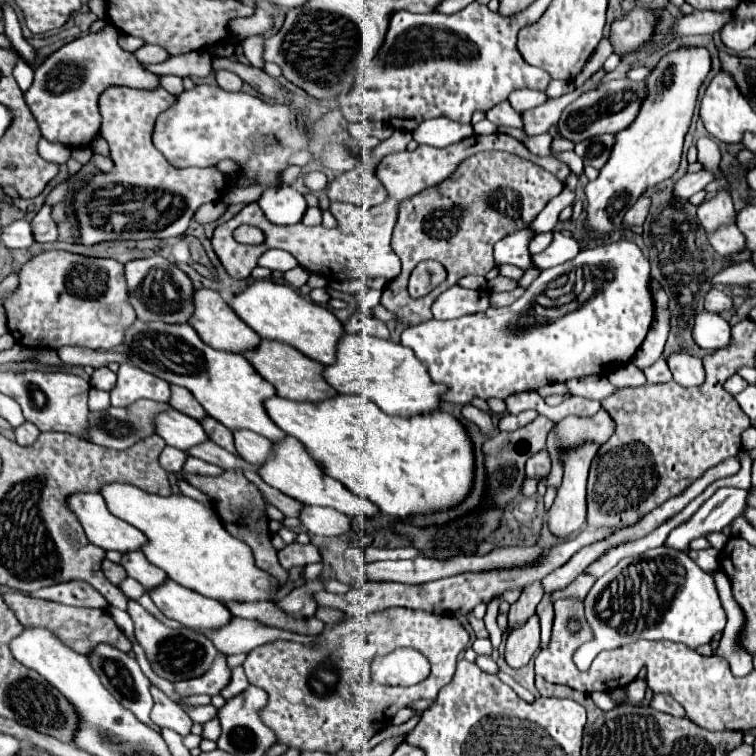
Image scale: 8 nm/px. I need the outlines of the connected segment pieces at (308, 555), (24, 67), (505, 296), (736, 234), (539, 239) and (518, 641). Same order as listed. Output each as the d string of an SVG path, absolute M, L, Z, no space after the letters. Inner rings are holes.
M291 543L287 545L283 551L277 553L279 561L285 569L291 569L295 565L305 567L309 563L321 563L321 553L315 545L307 543L307 545L299 545L299 543Z
M19 59L19 63L17 63L13 75L15 75L17 85L19 85L21 91L25 93L25 91L31 87L31 81L33 81L33 69L31 69L23 59Z
M517 287L509 293L499 293L499 295L491 295L491 307L503 307L503 305L511 305L515 299L519 299L523 295L523 289Z
M723 225L719 227L715 233L707 233L707 239L711 243L711 247L719 253L719 255L729 255L729 253L739 253L743 249L745 237L743 233L737 229L737 225Z
M549 231L549 233L541 233L541 235L537 235L531 243L529 243L529 251L531 253L541 253L541 251L545 251L549 245L551 245L551 241L553 241L553 233Z
M533 615L521 631L513 631L507 635L505 661L511 669L519 669L529 663L529 659L539 649L539 619Z

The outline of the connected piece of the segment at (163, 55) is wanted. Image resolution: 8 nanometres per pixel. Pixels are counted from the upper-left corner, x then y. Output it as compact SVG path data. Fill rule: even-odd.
M143 45L141 49L135 51L135 57L137 57L141 63L163 63L163 61L167 61L171 55L169 55L163 47Z

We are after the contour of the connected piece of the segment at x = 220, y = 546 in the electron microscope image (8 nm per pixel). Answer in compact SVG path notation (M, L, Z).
M107 483L103 485L101 495L115 517L131 523L147 537L147 543L141 547L143 555L149 563L163 569L167 577L175 583L223 603L233 599L273 599L277 581L255 565L253 553L243 541L223 529L211 505L185 497L181 493L173 493L167 497L151 495L127 483Z

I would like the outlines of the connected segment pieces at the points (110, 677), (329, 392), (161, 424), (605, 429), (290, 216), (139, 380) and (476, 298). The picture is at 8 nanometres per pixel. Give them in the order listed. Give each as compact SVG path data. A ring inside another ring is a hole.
M97 645L97 647L87 655L87 659L91 661L95 673L99 675L103 687L107 687L109 693L111 693L125 709L129 709L141 723L145 723L145 725L153 727L157 733L161 733L161 729L149 719L149 713L151 713L151 707L153 707L151 683L149 683L149 679L141 673L139 663L137 663L131 655L121 653L119 649L111 647L111 645Z
M261 339L261 345L257 345L257 349L253 351L243 351L243 357L253 365L253 369L265 381L269 381L275 387L279 397L293 399L293 401L321 401L321 399L337 395L337 391L321 377L323 365L305 357L297 349L291 349L291 345Z
M175 409L157 413L153 417L153 427L155 433L163 437L169 447L177 447L181 451L187 451L189 447L199 445L207 439L199 421L193 421L191 417L185 417Z
M601 409L593 417L567 417L561 423L557 423L547 439L547 451L551 453L551 461L553 461L553 471L547 477L547 487L557 489L561 485L561 475L563 475L563 469L559 467L561 449L569 449L585 441L595 441L603 445L613 435L613 429L615 423L611 421L605 409Z
M273 185L261 195L259 207L263 209L265 217L275 225L295 225L303 219L307 211L305 197L297 193L289 185Z
M123 363L117 371L117 385L111 389L111 405L125 407L137 399L151 399L159 403L169 403L171 385L151 373L135 369Z
M455 285L439 295L431 311L435 319L445 321L445 319L457 319L463 315L473 315L479 311L485 311L487 307L489 307L489 293L485 289L471 291L471 289L463 289Z

